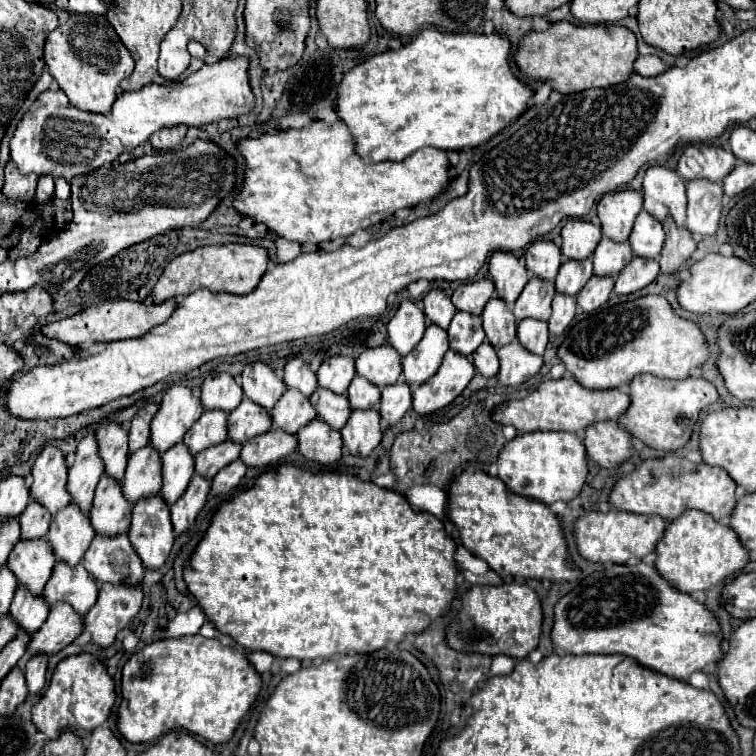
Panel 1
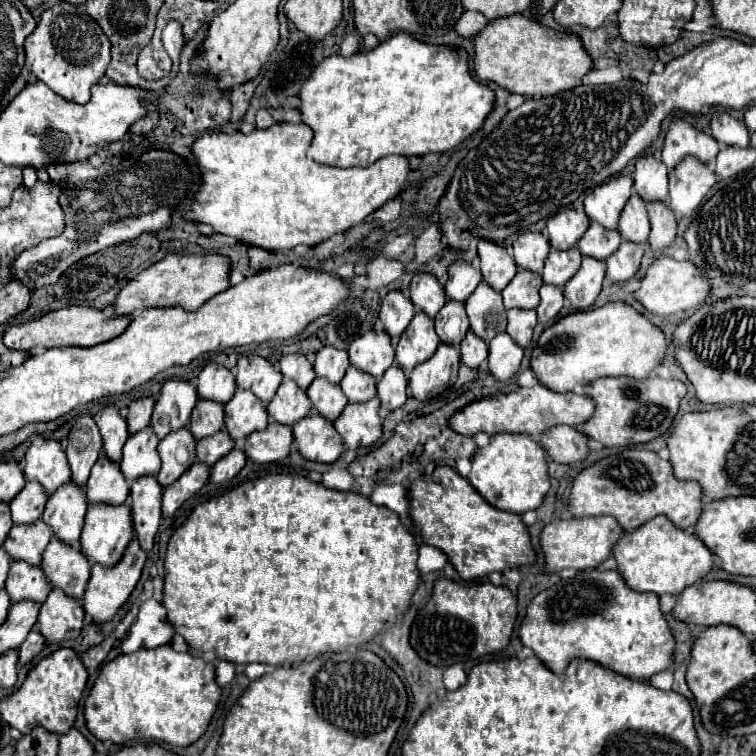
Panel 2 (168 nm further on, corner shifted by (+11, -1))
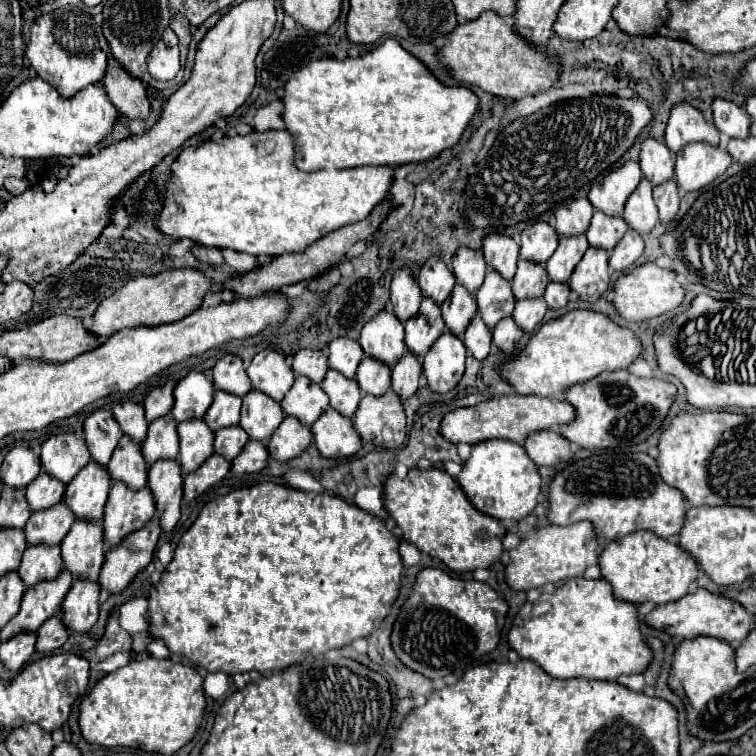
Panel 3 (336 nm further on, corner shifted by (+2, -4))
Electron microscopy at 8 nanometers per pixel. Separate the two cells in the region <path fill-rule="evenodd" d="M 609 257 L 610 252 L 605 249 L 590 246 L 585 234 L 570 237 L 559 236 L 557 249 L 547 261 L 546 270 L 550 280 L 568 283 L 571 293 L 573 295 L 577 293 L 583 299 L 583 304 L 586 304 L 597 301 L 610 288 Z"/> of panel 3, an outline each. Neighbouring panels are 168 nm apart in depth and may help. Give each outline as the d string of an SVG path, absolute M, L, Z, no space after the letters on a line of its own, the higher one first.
M585 234L570 237L559 236L557 249L546 264L550 280L568 283L589 246Z
M589 246L574 269L568 285L573 295L577 293L583 299L583 304L597 301L610 288L609 257L610 252L605 249Z

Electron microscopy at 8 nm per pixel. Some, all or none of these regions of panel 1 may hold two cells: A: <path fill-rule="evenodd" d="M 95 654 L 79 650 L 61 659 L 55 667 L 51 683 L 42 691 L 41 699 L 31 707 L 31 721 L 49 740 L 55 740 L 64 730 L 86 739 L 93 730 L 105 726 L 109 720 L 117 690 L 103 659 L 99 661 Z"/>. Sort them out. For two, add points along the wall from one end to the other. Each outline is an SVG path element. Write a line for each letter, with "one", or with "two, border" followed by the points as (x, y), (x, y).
A: one

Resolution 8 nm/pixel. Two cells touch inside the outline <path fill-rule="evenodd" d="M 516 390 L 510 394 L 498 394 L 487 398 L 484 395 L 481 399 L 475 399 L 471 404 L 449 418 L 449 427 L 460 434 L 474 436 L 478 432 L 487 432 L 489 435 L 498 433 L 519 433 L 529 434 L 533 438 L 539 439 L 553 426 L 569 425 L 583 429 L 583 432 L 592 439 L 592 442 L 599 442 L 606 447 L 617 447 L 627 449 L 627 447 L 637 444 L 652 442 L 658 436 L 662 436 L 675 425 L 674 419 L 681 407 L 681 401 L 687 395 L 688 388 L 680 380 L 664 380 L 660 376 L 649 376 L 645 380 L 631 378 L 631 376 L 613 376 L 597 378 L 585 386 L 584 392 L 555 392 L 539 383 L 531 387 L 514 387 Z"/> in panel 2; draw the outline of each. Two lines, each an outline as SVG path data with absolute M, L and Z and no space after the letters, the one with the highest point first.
M631 376L597 378L585 386L584 392L593 398L596 410L592 418L583 423L583 432L606 447L627 447L652 442L675 425L674 419L687 395L688 388L680 380L664 380L660 376L649 376L645 380Z
M539 383L531 387L514 387L516 390L510 394L498 394L487 398L475 399L471 404L449 418L449 427L460 434L474 436L478 432L487 432L489 435L498 433L529 434L539 439L553 426L569 425L581 429L583 423L592 418L596 410L593 398L585 392L555 392Z

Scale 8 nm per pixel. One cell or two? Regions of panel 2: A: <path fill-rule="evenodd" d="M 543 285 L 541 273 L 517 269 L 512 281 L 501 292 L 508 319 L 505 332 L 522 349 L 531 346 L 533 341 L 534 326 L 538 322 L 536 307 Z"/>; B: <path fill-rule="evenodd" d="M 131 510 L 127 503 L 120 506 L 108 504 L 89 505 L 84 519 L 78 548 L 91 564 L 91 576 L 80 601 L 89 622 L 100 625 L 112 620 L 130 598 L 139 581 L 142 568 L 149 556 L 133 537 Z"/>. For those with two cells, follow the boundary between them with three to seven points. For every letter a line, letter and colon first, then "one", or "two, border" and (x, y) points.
A: two, border (535, 309), (513, 308), (506, 310)
B: two, border (134, 538), (125, 548), (120, 558), (110, 568), (99, 564), (91, 565)

